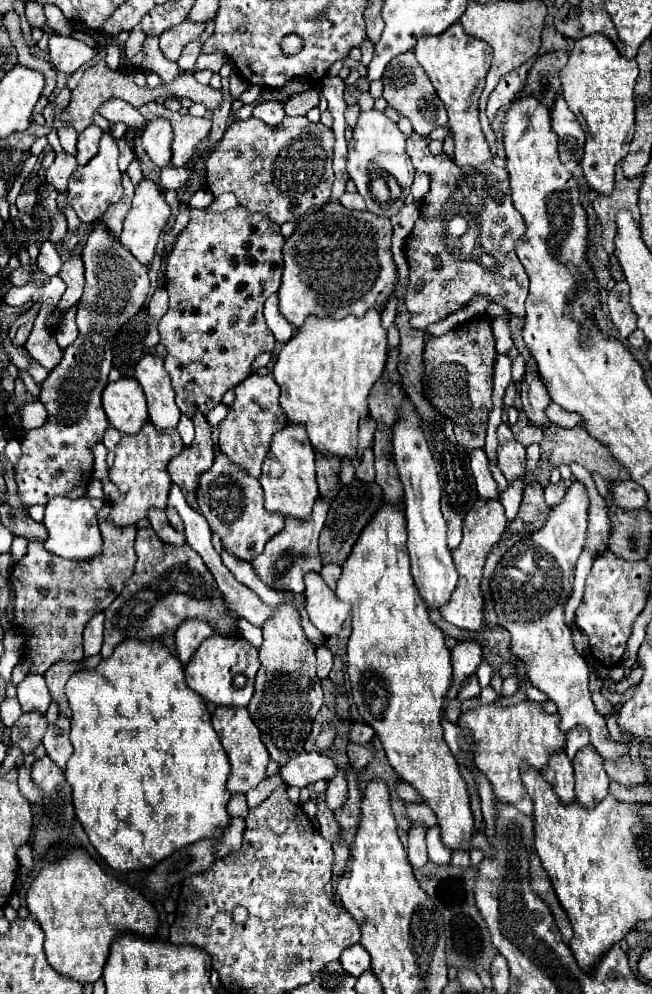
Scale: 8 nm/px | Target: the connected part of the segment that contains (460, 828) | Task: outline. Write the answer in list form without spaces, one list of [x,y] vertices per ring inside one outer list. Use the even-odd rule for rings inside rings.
[[[382,504],[376,516],[368,522],[360,540],[352,548],[352,556],[344,562],[342,578],[338,580],[336,596],[352,606],[352,634],[348,638],[348,676],[352,696],[360,716],[374,728],[390,766],[406,780],[418,796],[432,808],[440,826],[442,844],[450,850],[466,850],[474,832],[474,816],[466,782],[458,772],[456,758],[442,736],[440,714],[442,702],[452,682],[450,650],[444,644],[444,634],[428,620],[428,608],[412,580],[410,556],[406,550],[406,524],[402,506]]]

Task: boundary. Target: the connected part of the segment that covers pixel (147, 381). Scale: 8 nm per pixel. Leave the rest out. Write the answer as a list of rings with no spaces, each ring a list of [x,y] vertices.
[[[146,354],[134,370],[134,378],[142,386],[146,400],[148,400],[148,412],[150,412],[150,422],[158,430],[166,428],[176,428],[180,420],[180,410],[174,402],[174,388],[170,382],[168,372],[164,370],[162,358],[154,354]]]

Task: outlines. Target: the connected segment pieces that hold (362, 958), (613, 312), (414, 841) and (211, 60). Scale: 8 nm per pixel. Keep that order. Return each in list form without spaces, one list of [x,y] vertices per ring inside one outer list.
[[[356,944],[356,946],[350,946],[342,956],[340,956],[340,962],[344,966],[344,970],[352,976],[360,976],[362,972],[370,970],[370,956],[368,952],[362,948],[362,944]]]
[[[624,280],[616,282],[616,286],[608,294],[608,316],[622,338],[628,338],[628,334],[636,330],[636,316],[630,308],[628,284]]]
[[[412,824],[412,828],[410,828],[408,860],[410,860],[412,868],[422,868],[428,862],[426,844],[424,844],[424,826],[420,826],[420,824]]]
[[[216,52],[216,54],[202,54],[196,62],[196,68],[194,70],[204,70],[204,68],[210,68],[214,72],[220,72],[220,68],[224,66],[226,62],[226,56],[222,52]]]

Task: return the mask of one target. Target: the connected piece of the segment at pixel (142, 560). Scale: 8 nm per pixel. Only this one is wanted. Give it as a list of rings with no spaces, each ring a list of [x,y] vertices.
[[[140,528],[134,548],[138,562],[132,580],[128,580],[124,592],[112,602],[108,612],[104,612],[102,658],[108,658],[122,640],[134,638],[140,642],[152,642],[166,632],[176,632],[184,620],[192,618],[208,620],[222,636],[238,634],[238,624],[226,612],[216,580],[212,580],[208,568],[204,568],[204,562],[192,552],[192,548],[188,548],[188,544],[184,544],[184,548],[172,548],[170,544],[162,544],[152,528]]]

